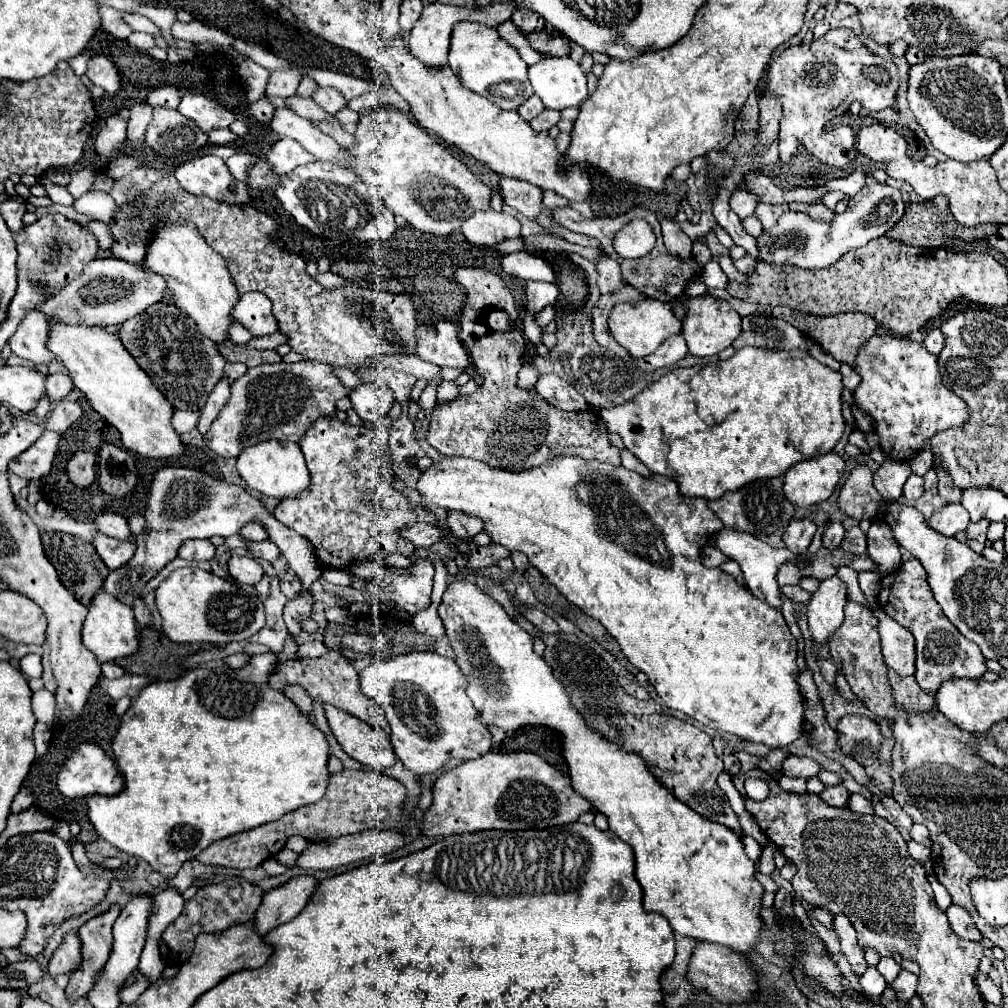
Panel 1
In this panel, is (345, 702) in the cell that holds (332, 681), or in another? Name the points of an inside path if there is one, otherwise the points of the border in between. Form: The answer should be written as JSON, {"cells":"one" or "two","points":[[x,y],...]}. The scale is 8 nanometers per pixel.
{"cells":"one","points":[[343,690]]}

